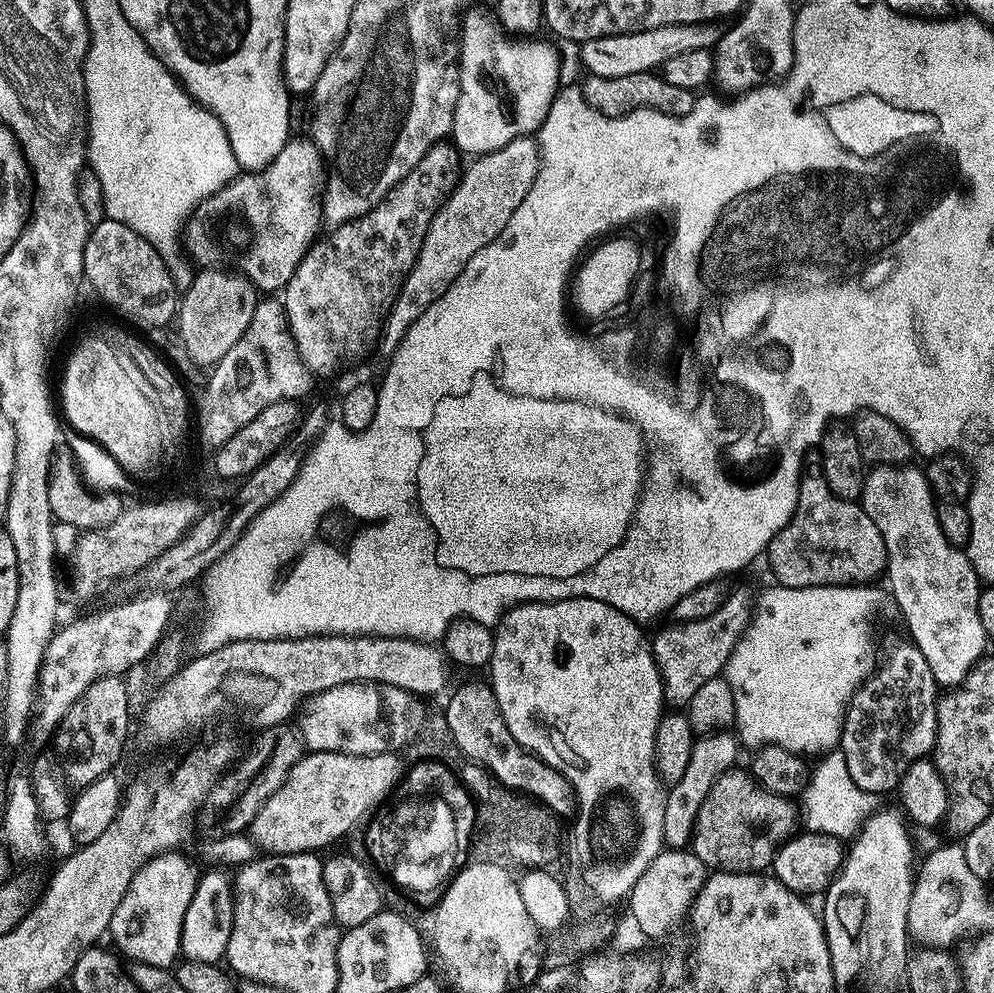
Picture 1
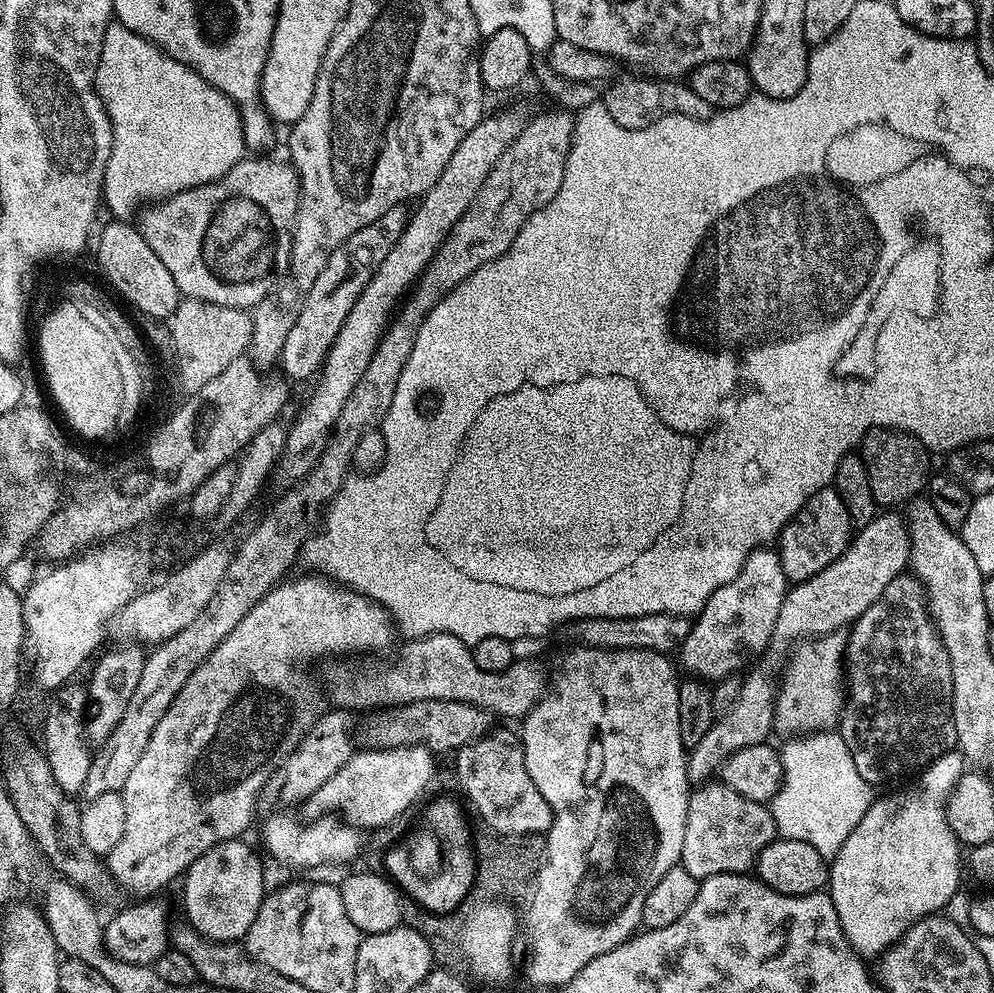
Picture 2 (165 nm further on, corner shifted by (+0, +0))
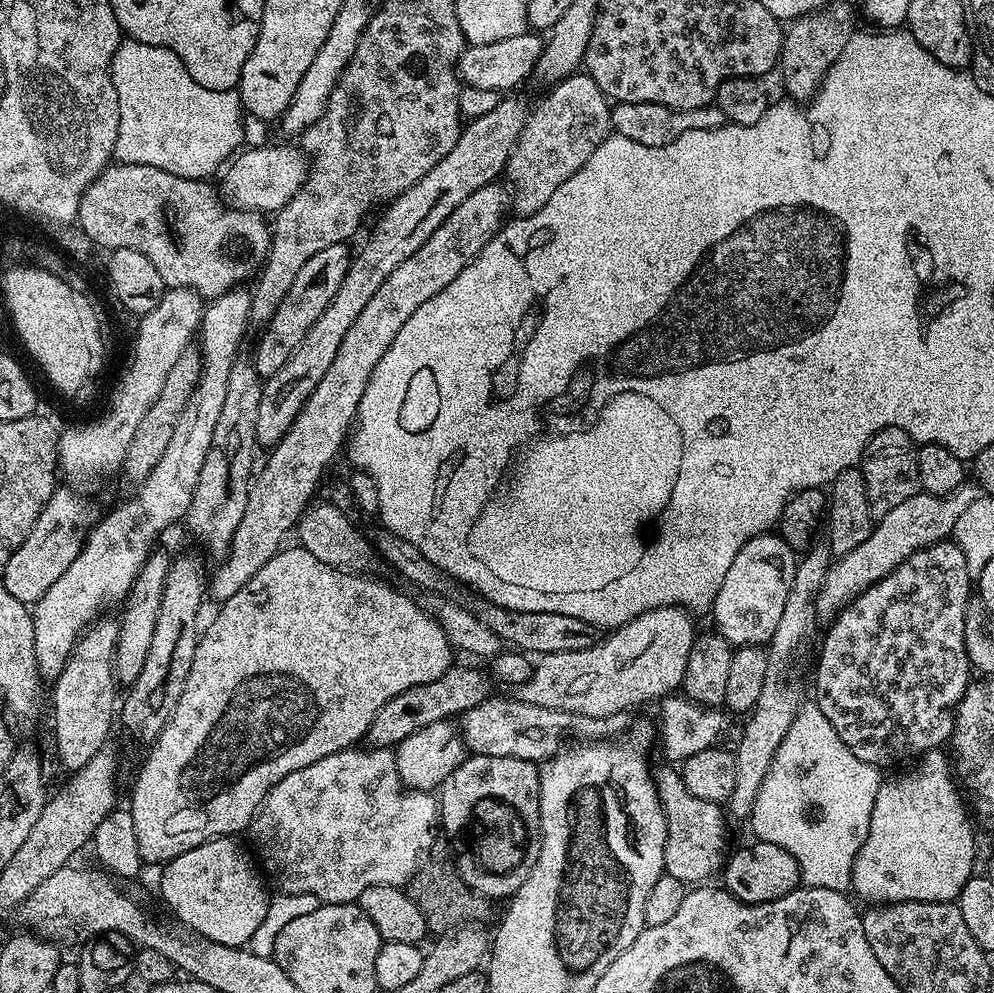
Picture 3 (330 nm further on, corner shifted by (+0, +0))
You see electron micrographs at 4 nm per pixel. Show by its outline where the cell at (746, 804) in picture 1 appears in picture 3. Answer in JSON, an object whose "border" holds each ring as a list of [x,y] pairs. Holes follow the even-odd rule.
{"border":[[[657,767],[654,772],[656,793],[666,818],[664,870],[667,875],[678,878],[684,885],[696,886],[707,881],[704,880],[707,876],[712,876],[715,872],[717,875],[723,869],[726,853],[729,851],[729,821],[726,819],[725,809],[717,801],[694,798],[694,794],[686,790],[679,771],[672,768]]]}

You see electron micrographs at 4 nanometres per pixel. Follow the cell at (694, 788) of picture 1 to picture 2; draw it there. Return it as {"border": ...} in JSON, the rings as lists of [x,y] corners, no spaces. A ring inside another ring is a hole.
{"border":[[[888,510],[885,512],[888,512],[885,516],[884,513],[878,514],[870,523],[863,525],[853,535],[852,543],[849,544],[846,551],[837,560],[830,562],[830,566],[826,566],[826,570],[814,574],[808,580],[793,583],[789,587],[788,593],[784,596],[784,601],[782,602],[782,610],[778,610],[778,622],[774,626],[771,645],[763,657],[763,660],[765,659],[764,668],[750,673],[748,677],[746,675],[743,677],[740,693],[736,701],[732,703],[731,708],[710,726],[710,730],[706,730],[706,734],[702,734],[702,742],[691,745],[688,752],[689,781],[707,781],[711,777],[708,775],[711,772],[713,775],[727,756],[742,750],[746,746],[763,744],[769,739],[768,735],[773,735],[774,721],[772,715],[776,709],[776,690],[778,684],[774,676],[772,680],[772,672],[777,671],[776,673],[779,673],[785,667],[786,657],[793,647],[793,645],[791,646],[792,636],[808,636],[804,638],[828,636],[832,632],[841,631],[845,626],[855,624],[856,619],[883,594],[886,586],[890,586],[890,582],[894,578],[901,576],[905,569],[909,567],[908,559],[910,558],[910,542],[912,541],[909,525],[901,513],[901,517],[896,513],[899,511]]]}

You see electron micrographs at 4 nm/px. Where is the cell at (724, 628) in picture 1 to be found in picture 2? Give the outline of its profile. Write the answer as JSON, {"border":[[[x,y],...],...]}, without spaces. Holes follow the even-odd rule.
{"border":[[[761,546],[751,552],[744,559],[740,571],[733,575],[730,582],[726,582],[726,586],[714,590],[712,597],[704,603],[704,607],[695,617],[690,634],[678,649],[678,657],[680,656],[685,670],[688,671],[685,673],[705,682],[719,682],[739,673],[739,668],[747,660],[754,659],[756,655],[759,657],[771,645],[774,626],[778,622],[778,610],[782,610],[782,602],[789,587],[790,582],[784,577],[779,551]]]}

